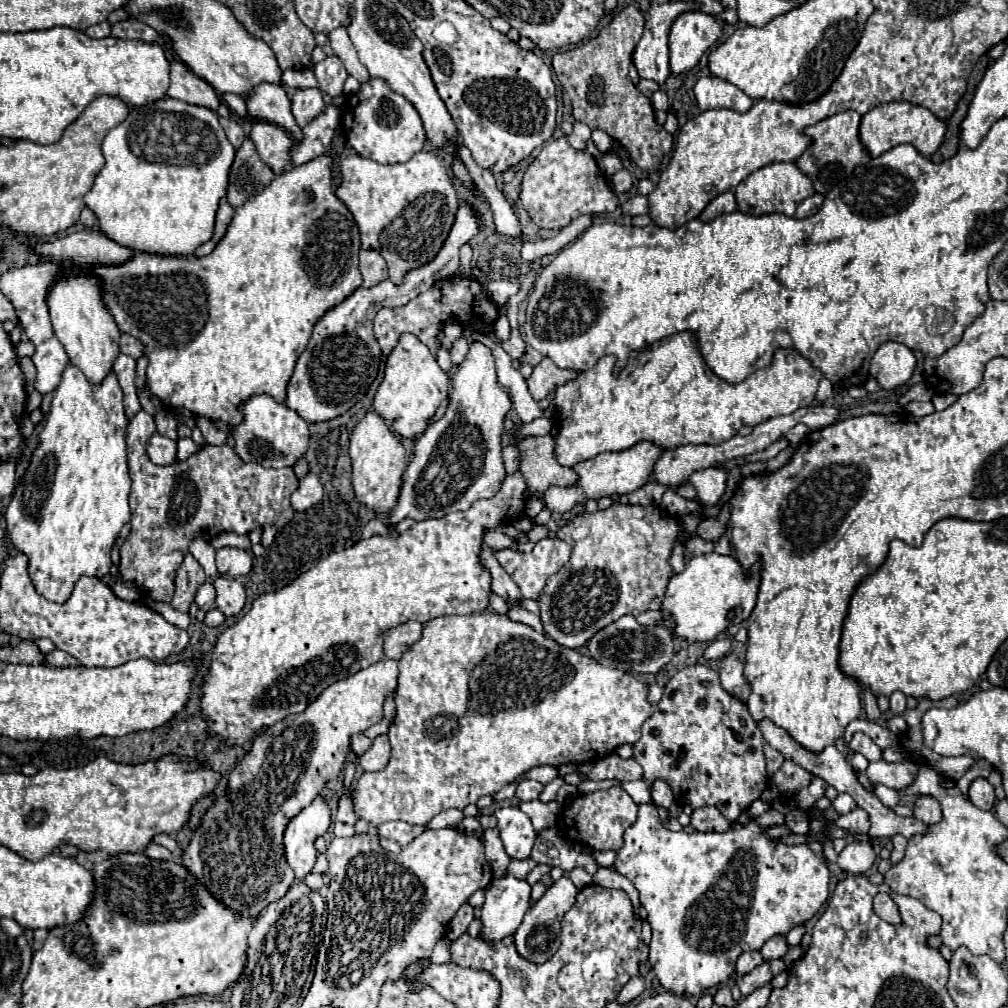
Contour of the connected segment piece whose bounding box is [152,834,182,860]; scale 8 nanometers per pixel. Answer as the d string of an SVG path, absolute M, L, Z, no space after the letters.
M156 834L156 836L152 838L152 842L154 842L154 844L164 846L164 848L168 848L168 850L174 854L174 858L176 858L176 860L180 860L182 850L180 850L180 846L178 846L178 844L168 836L168 834Z

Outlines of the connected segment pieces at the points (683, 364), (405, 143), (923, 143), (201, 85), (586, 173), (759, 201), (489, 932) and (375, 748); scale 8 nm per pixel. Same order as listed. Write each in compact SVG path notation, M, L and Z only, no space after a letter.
M688 332L674 334L666 340L646 346L640 352L632 352L628 366L620 372L620 376L612 374L614 362L616 358L604 356L592 370L580 372L574 380L554 390L552 404L558 410L554 458L560 466L570 468L576 462L598 456L600 452L622 452L642 440L652 442L662 450L678 448L684 444L720 444L736 436L742 426L756 426L760 422L766 422L768 418L792 414L798 408L812 406L818 382L822 380L820 370L816 370L806 358L802 358L796 350L784 348L774 354L774 364L770 364L768 368L756 370L740 384L728 384L706 366L704 358L698 352L694 336Z
M370 78L368 82L360 84L360 90L352 96L352 100L356 100L356 104L352 104L350 118L344 120L344 130L350 146L362 158L370 158L380 164L398 164L408 162L416 152L424 148L426 132L420 114L382 78Z
M890 102L890 104L880 104L862 116L860 142L872 158L878 158L880 154L900 144L912 144L918 150L918 154L930 156L942 144L944 132L946 132L946 124L938 120L930 110L910 104L910 102Z
M180 60L170 62L168 96L188 102L188 104L206 106L212 110L216 110L216 106L220 104L220 96L216 96L216 90L208 82L204 82L196 74L192 74L188 70L188 66L184 66Z
M566 136L548 142L538 158L528 166L522 180L520 200L530 218L540 228L550 230L562 230L582 214L600 216L604 212L614 212L618 206L618 198L606 184L604 174L600 174L596 160L582 150L572 150Z
M778 162L778 164L768 164L756 172L752 172L746 180L742 180L736 186L736 202L738 210L744 214L752 216L762 216L762 214L772 214L772 212L782 212L786 216L794 216L798 204L806 198L812 196L812 182L808 176L804 176L794 162Z
M508 874L490 882L480 916L480 938L484 942L500 942L518 930L522 916L530 908L530 890L526 880L516 880Z
M384 734L374 738L374 744L370 746L370 750L366 750L366 754L358 758L358 762L364 772L378 772L384 770L384 766L388 764L388 756L390 756L390 744L388 736Z

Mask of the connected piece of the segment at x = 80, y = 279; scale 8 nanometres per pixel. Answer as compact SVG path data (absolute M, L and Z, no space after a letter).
M84 228L64 238L54 238L48 242L34 242L28 248L44 260L54 260L60 266L60 278L56 278L48 290L48 310L52 318L54 332L66 354L70 364L78 366L90 382L102 382L102 378L112 370L112 362L118 356L118 338L120 330L114 322L114 316L106 308L102 300L102 286L104 280L92 272L98 266L122 266L126 264L136 252L132 248L120 246L118 242L110 240L98 228Z

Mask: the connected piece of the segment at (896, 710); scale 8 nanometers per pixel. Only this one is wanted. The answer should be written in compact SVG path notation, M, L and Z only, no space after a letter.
M894 692L890 696L890 712L894 716L902 716L904 710L906 710L906 696L902 692Z

